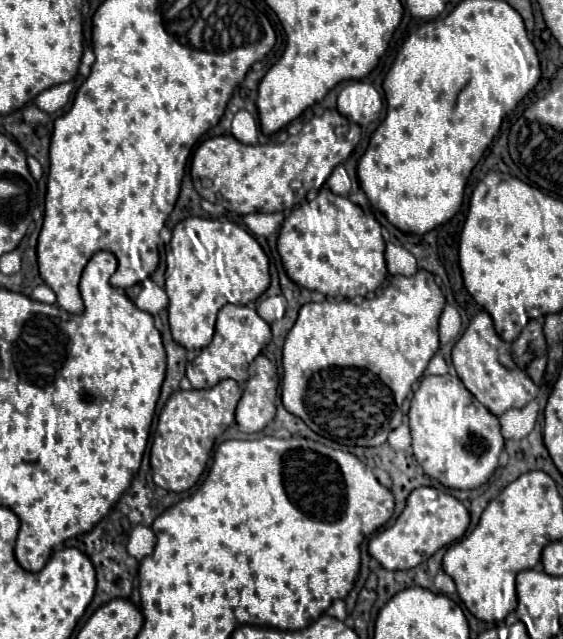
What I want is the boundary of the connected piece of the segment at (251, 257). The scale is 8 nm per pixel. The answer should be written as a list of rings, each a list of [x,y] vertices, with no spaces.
[[[195,217],[185,218],[183,222],[179,222],[175,228],[173,228],[173,238],[171,238],[166,248],[166,270],[165,270],[165,292],[169,296],[169,326],[171,326],[171,334],[173,334],[173,340],[177,344],[181,344],[183,348],[187,350],[199,350],[199,348],[205,348],[211,338],[213,338],[213,330],[215,330],[215,318],[217,318],[217,312],[225,306],[225,304],[247,304],[247,302],[253,302],[257,300],[269,286],[269,260],[263,252],[263,248],[257,244],[257,240],[247,232],[243,230],[241,226],[237,226],[236,223],[220,220],[211,219],[206,217]]]

